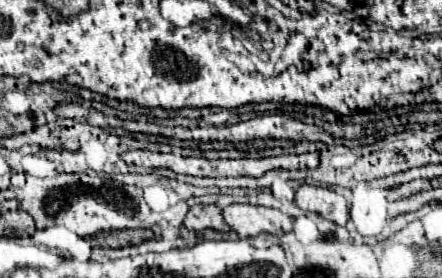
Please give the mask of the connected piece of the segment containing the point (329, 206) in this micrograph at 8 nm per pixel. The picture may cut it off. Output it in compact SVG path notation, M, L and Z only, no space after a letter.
M302 185L296 191L296 205L304 211L314 211L336 225L346 225L350 219L346 199L328 187Z

